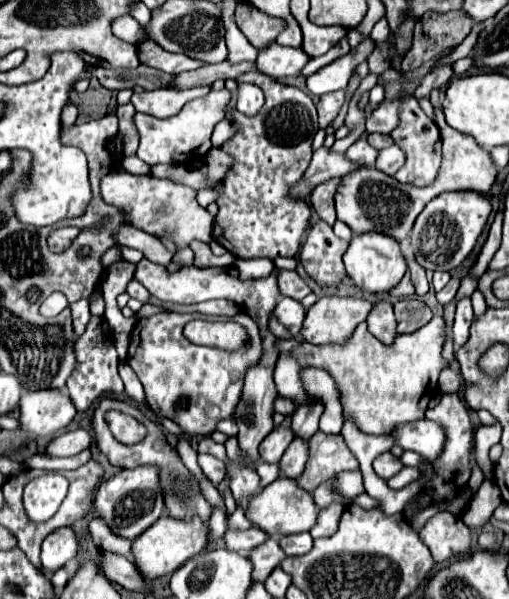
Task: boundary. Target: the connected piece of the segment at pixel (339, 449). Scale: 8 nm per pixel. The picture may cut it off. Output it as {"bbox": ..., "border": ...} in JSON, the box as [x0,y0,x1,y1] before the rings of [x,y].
{"bbox":[297,431,359,493],"border":[[[317,431],[309,441],[309,451],[311,451],[311,455],[309,455],[307,467],[305,467],[303,475],[297,479],[297,483],[311,493],[315,491],[315,487],[319,483],[327,481],[335,473],[351,471],[351,469],[359,467],[355,455],[347,447],[341,433],[327,435],[323,431]]]}

